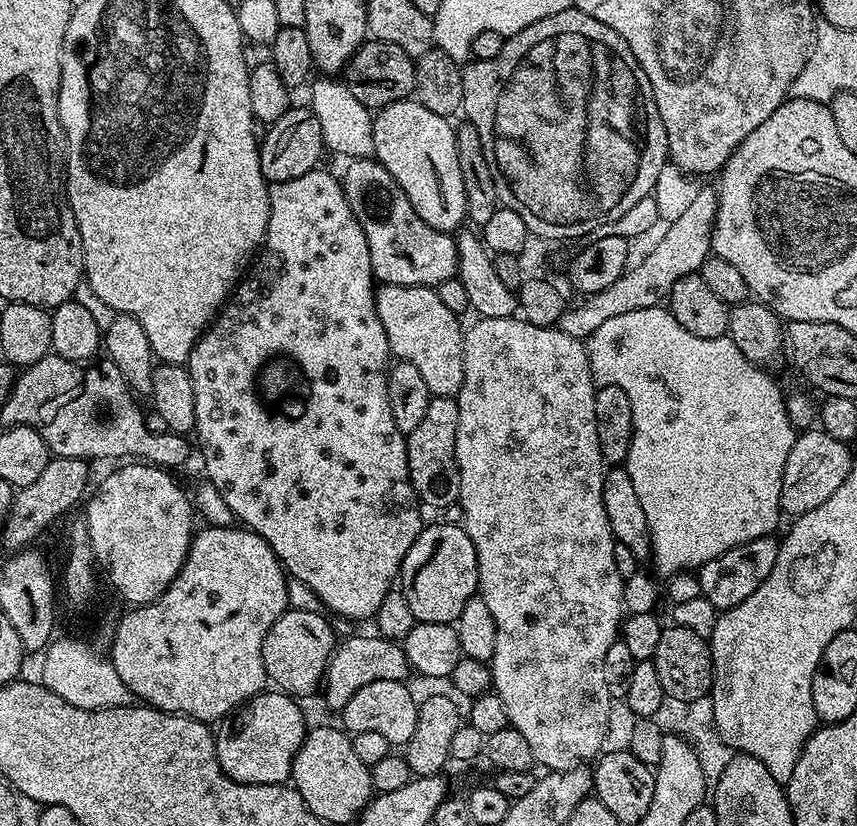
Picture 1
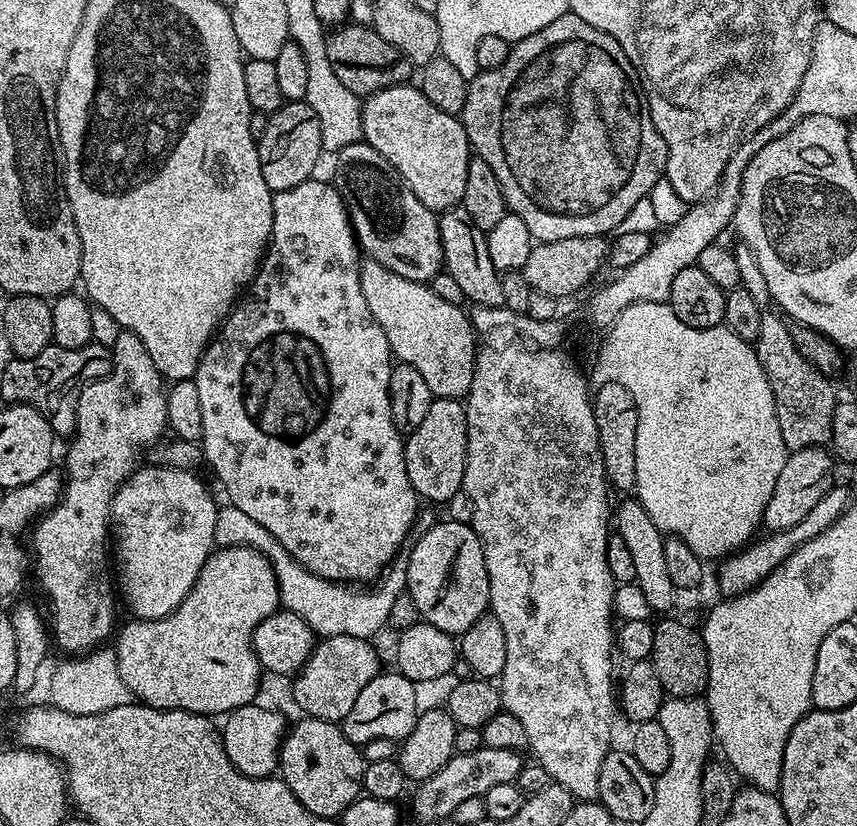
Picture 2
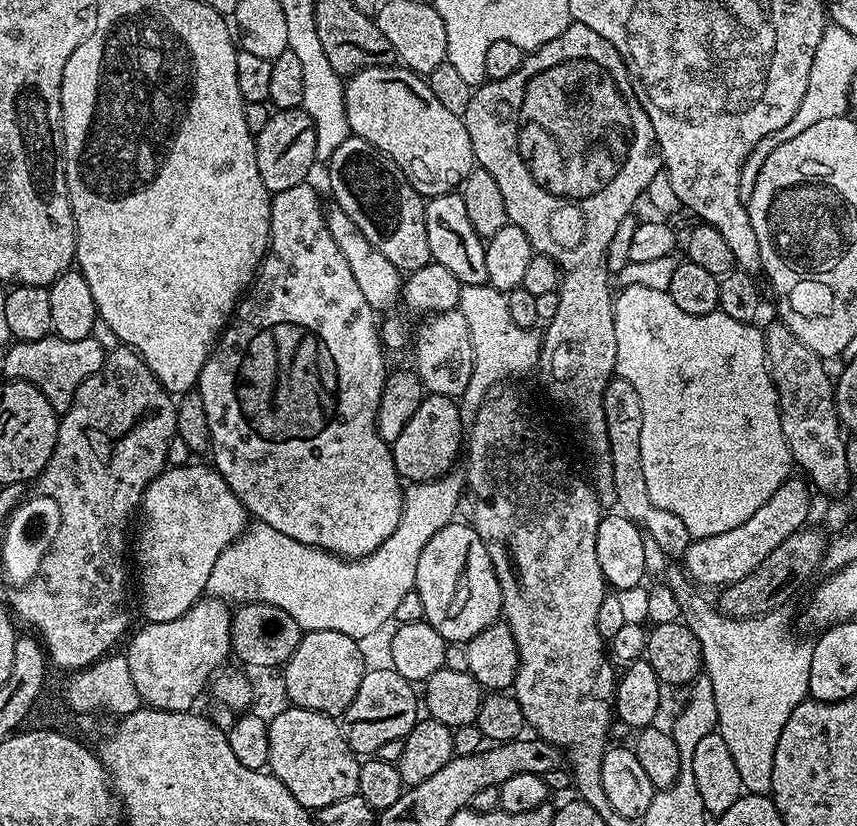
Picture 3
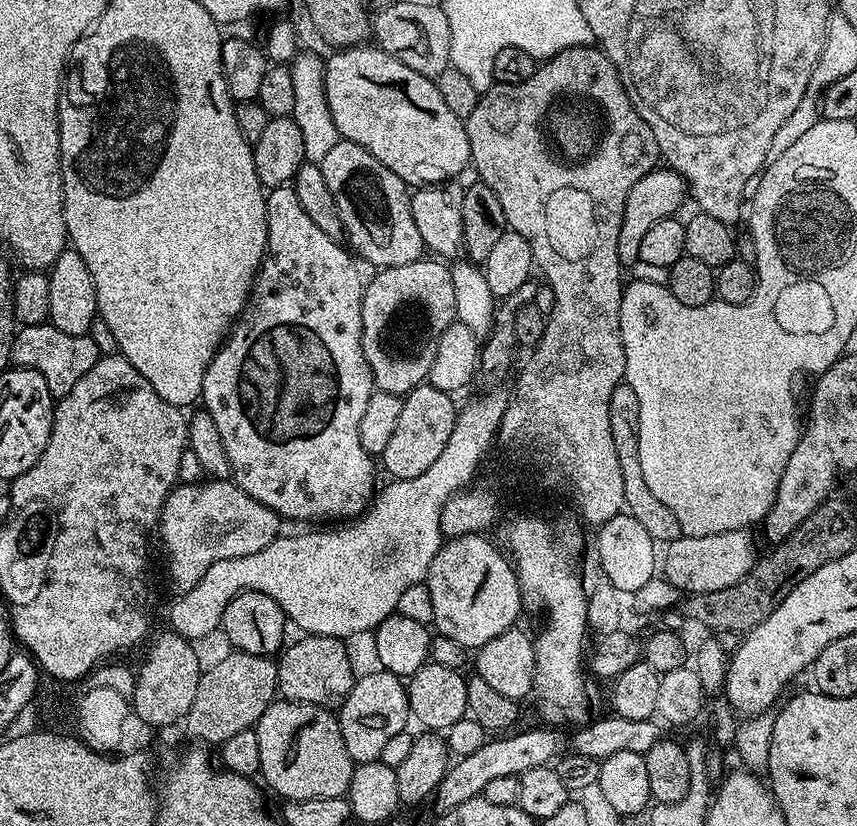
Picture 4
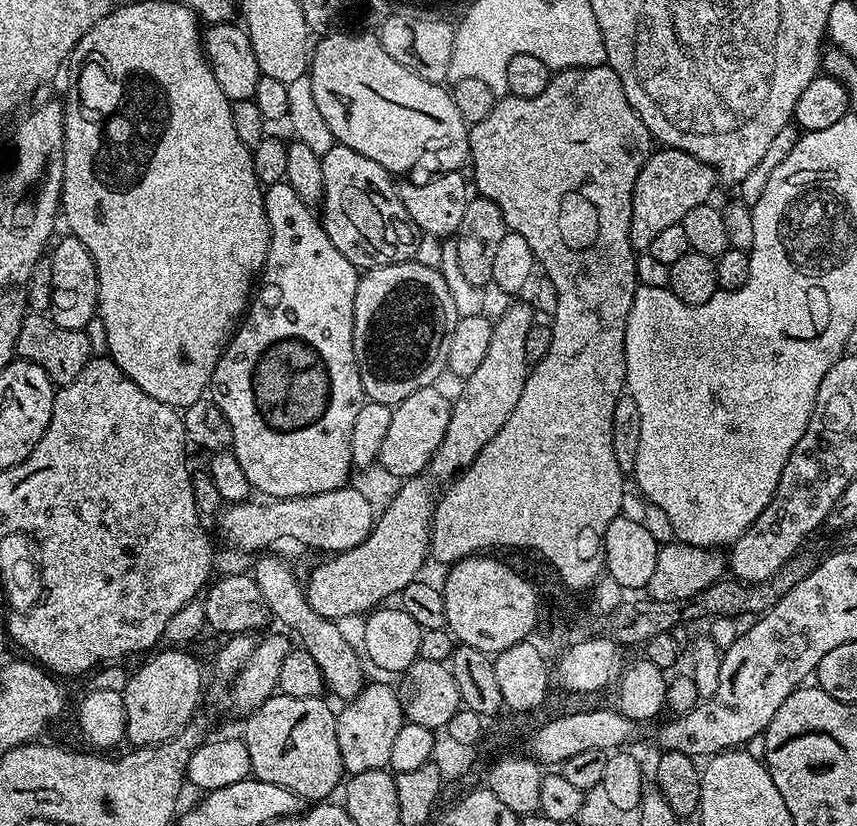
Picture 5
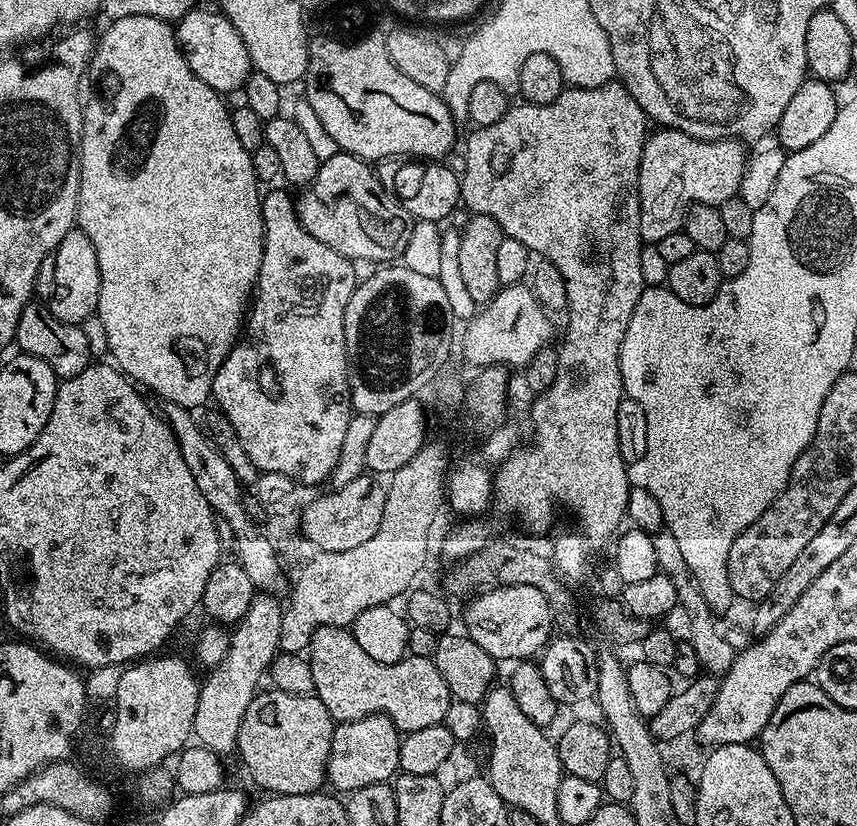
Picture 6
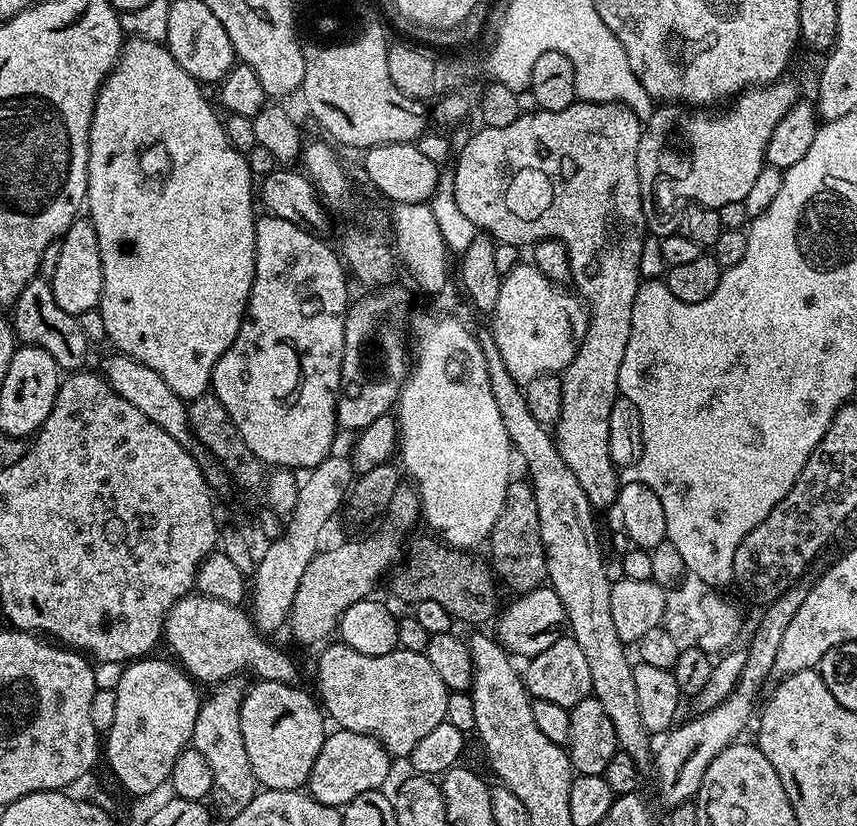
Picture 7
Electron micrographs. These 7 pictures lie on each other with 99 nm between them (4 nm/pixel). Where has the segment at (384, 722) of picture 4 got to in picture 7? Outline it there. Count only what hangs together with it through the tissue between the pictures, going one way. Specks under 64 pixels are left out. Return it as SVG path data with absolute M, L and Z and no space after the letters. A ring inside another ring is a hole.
M329 731L324 737L322 750L318 750L318 758L314 758L314 766L308 775L306 791L318 802L331 808L340 808L358 798L358 794L383 789L394 760L373 736L335 731Z

